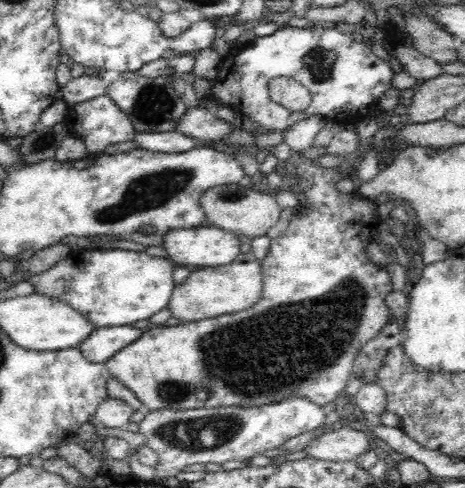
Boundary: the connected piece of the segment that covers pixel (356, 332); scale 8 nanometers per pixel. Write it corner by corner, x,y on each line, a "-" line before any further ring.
294,151
288,157
288,161
295,165
299,190
305,194
307,204
305,204
305,212
303,214
294,214
293,220
289,222
289,228
278,238
271,241
271,248
260,264
263,266
263,290
261,304
255,304
255,308
247,309
247,312
239,312
231,315
222,315
213,319
199,320
198,322
183,323
179,326
150,326
146,328
143,336
139,340
135,340
133,344
125,346
123,350
116,352
107,362
106,368
109,370
111,377
124,384
135,393
135,396
145,406
145,411
152,409
172,408
172,409
190,409
197,407
205,407
207,405
217,408
223,405
262,405
270,401
280,401
281,399
294,396
304,396
310,398
315,404
329,407
335,398
343,392
352,378
352,361
356,357
356,352
360,349
360,345
365,344
368,340
376,335
389,322
394,321
387,307
385,298
392,292
391,276
388,268
380,268
377,264
369,262
365,250
369,246
369,242
373,241
373,234
377,234
380,219
375,216
378,204
371,202
369,197
363,198
363,194
345,194
337,190
337,182
341,182
345,178
347,172
343,170
335,170
333,168
323,168
317,166
311,158
303,156
301,151

